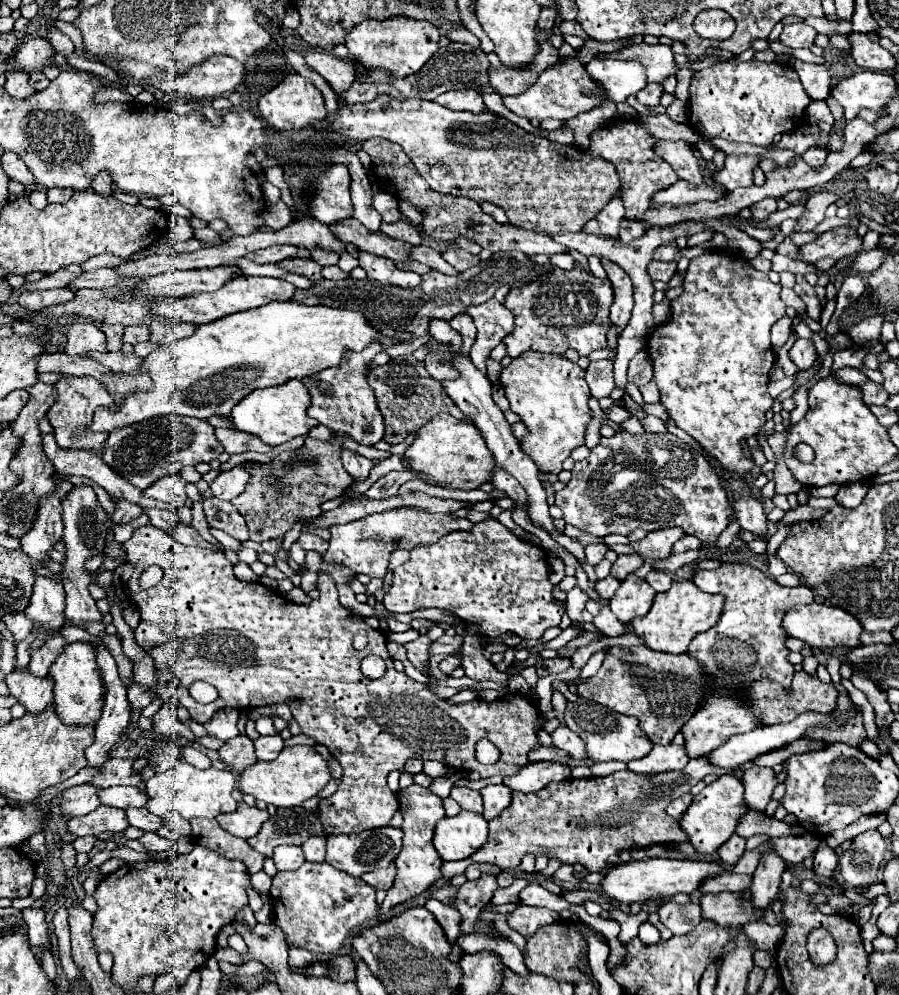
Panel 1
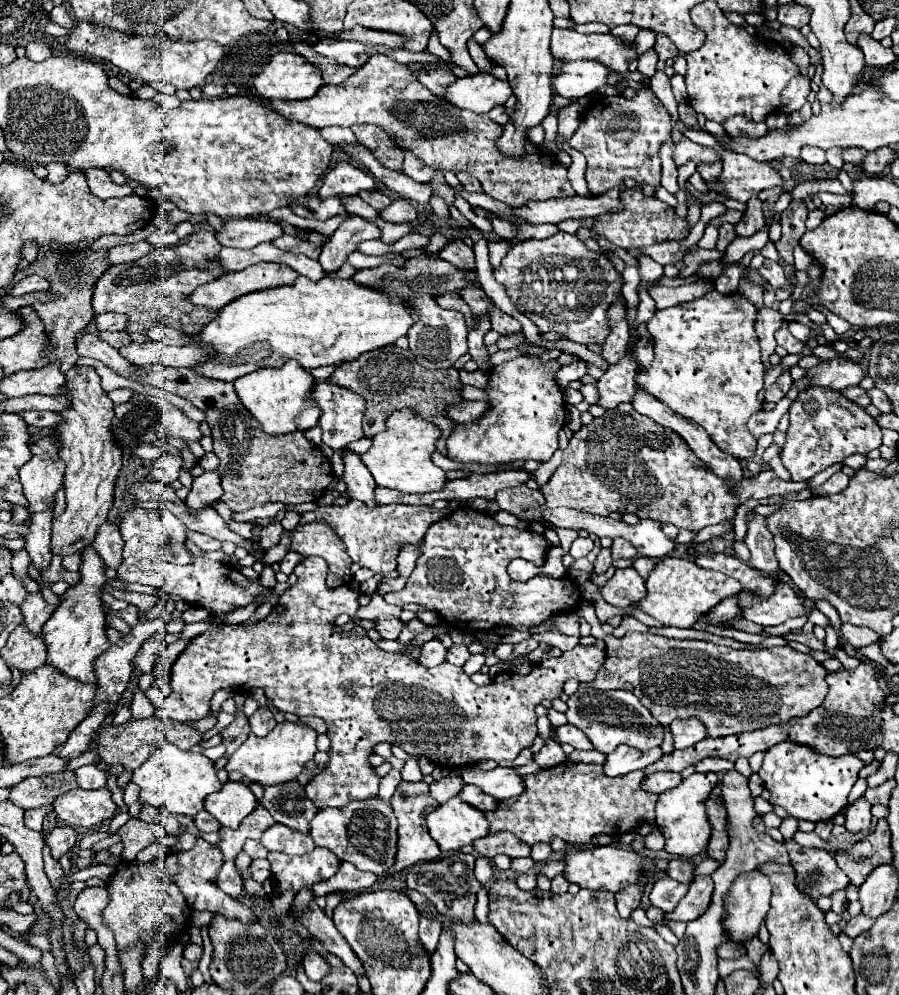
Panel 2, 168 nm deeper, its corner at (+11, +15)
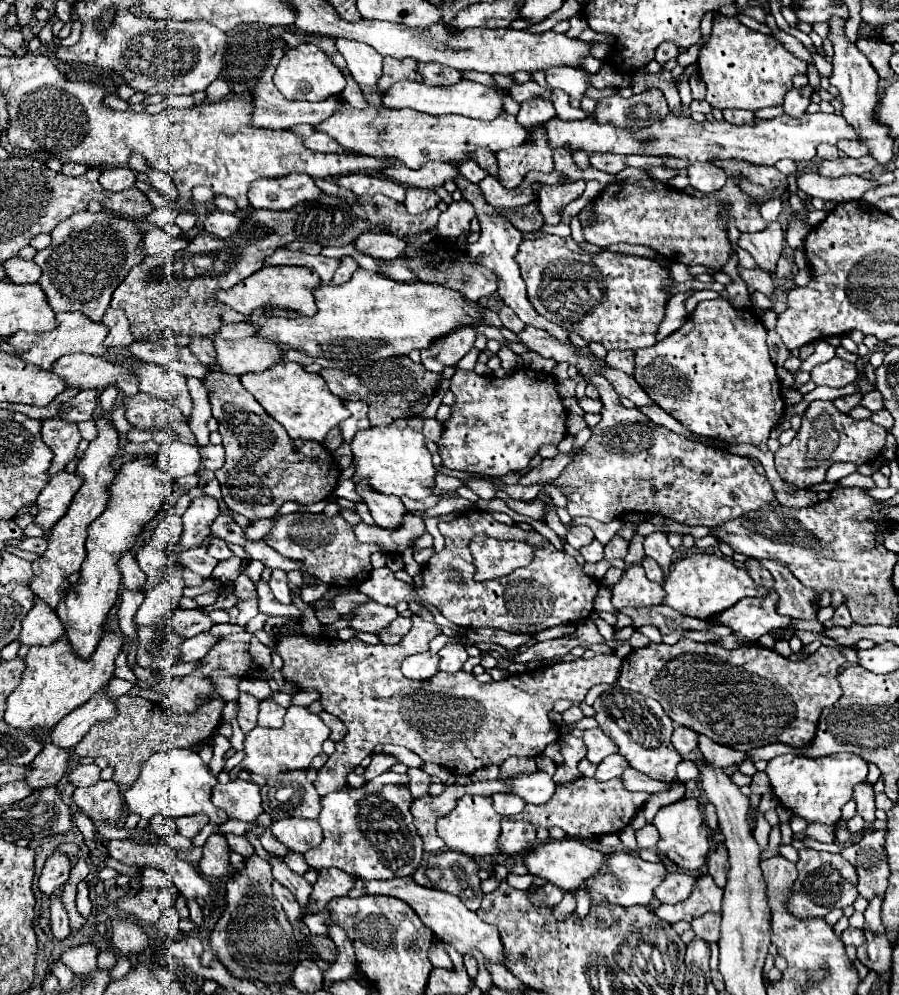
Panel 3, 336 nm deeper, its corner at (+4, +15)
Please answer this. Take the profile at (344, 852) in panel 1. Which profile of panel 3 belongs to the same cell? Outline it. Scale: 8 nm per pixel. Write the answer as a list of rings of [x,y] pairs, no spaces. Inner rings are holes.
[[[386,771],[358,789],[340,789],[320,799],[322,811],[318,817],[324,829],[324,839],[318,847],[306,853],[312,869],[336,867],[362,879],[394,879],[412,875],[422,861],[422,839],[412,823],[412,795],[402,781],[408,775]]]

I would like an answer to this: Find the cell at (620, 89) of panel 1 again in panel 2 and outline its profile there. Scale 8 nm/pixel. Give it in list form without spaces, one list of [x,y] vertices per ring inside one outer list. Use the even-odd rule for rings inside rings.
[[[567,61],[553,81],[553,89],[567,99],[585,97],[609,83],[609,67],[599,61]]]

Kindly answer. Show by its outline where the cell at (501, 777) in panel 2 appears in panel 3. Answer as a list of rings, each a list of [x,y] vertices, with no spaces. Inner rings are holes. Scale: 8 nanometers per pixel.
[[[536,771],[532,775],[518,775],[512,779],[500,779],[500,781],[504,785],[510,785],[514,795],[522,797],[526,803],[532,803],[532,805],[542,805],[550,801],[556,789],[556,783],[552,781],[552,777],[542,771]]]

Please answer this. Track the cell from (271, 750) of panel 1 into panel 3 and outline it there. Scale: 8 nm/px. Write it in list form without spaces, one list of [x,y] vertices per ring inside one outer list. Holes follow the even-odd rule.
[[[262,701],[260,703],[260,711],[258,711],[258,725],[260,727],[280,727],[284,721],[284,713],[286,709],[280,707],[274,701]]]

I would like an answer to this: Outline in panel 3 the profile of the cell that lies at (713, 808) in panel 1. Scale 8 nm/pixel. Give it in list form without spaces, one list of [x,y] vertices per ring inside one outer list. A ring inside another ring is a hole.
[[[686,797],[674,805],[662,807],[656,813],[652,825],[656,825],[658,835],[660,835],[660,841],[656,845],[660,855],[668,857],[672,863],[676,863],[680,869],[688,873],[698,871],[706,863],[708,851],[710,851],[710,833],[708,833],[708,827],[704,827],[700,803],[694,797]]]

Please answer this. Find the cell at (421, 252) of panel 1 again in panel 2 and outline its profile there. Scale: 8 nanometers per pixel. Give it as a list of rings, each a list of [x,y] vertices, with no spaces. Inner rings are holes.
[[[341,197],[341,201],[343,201],[343,205],[345,205],[345,209],[347,209],[347,213],[357,213],[357,215],[361,215],[363,219],[367,219],[367,221],[371,221],[371,223],[375,223],[377,221],[377,217],[379,217],[379,213],[375,211],[375,209],[371,209],[371,205],[367,205],[361,197]]]

